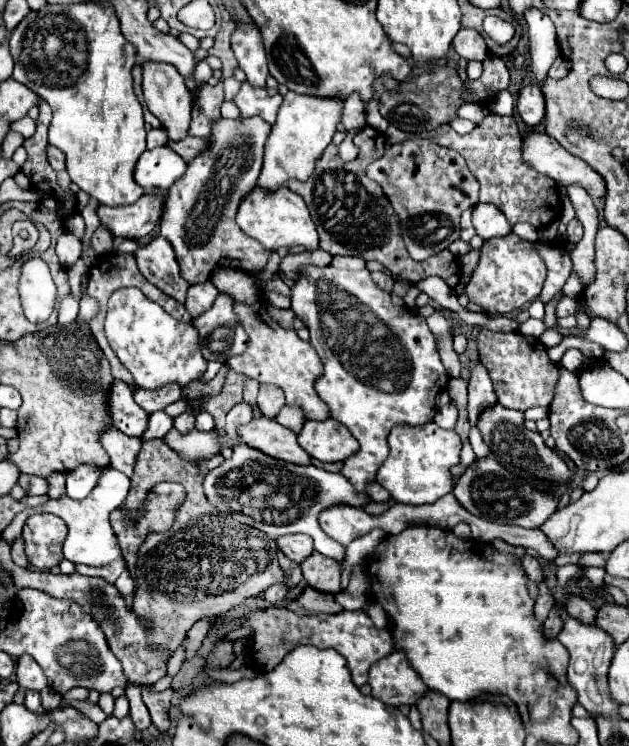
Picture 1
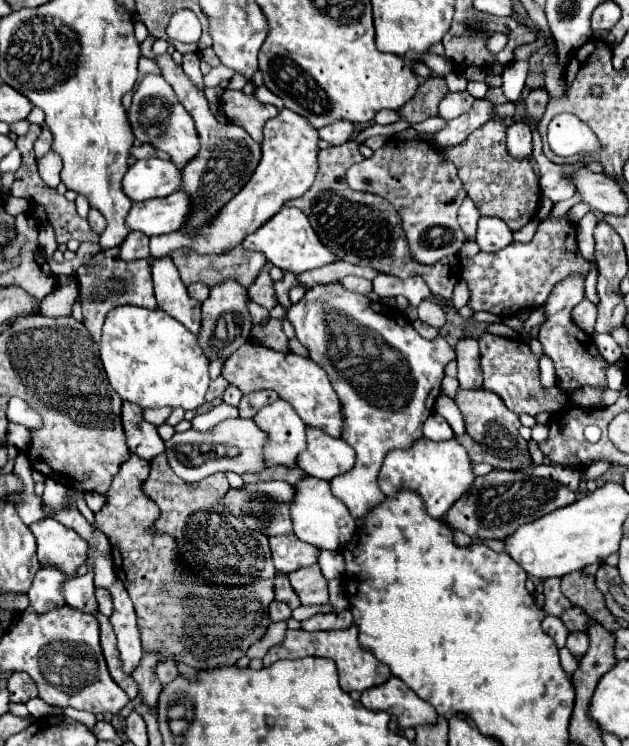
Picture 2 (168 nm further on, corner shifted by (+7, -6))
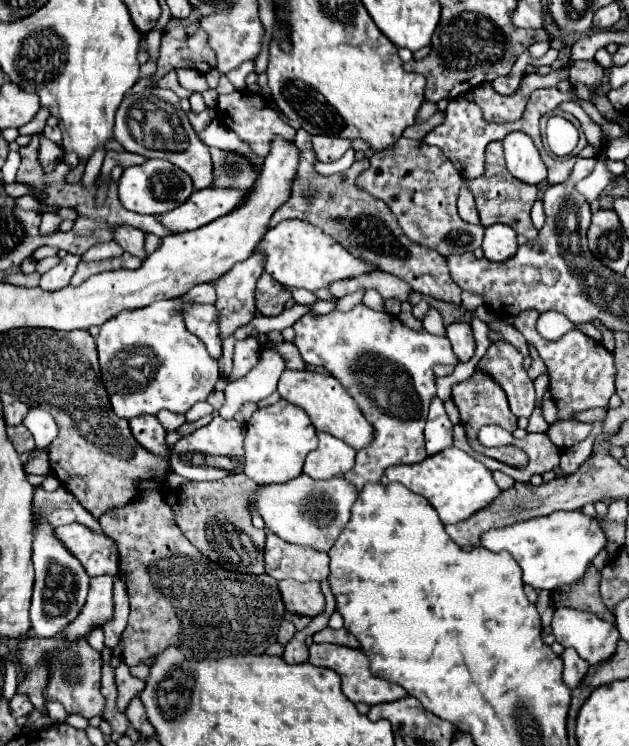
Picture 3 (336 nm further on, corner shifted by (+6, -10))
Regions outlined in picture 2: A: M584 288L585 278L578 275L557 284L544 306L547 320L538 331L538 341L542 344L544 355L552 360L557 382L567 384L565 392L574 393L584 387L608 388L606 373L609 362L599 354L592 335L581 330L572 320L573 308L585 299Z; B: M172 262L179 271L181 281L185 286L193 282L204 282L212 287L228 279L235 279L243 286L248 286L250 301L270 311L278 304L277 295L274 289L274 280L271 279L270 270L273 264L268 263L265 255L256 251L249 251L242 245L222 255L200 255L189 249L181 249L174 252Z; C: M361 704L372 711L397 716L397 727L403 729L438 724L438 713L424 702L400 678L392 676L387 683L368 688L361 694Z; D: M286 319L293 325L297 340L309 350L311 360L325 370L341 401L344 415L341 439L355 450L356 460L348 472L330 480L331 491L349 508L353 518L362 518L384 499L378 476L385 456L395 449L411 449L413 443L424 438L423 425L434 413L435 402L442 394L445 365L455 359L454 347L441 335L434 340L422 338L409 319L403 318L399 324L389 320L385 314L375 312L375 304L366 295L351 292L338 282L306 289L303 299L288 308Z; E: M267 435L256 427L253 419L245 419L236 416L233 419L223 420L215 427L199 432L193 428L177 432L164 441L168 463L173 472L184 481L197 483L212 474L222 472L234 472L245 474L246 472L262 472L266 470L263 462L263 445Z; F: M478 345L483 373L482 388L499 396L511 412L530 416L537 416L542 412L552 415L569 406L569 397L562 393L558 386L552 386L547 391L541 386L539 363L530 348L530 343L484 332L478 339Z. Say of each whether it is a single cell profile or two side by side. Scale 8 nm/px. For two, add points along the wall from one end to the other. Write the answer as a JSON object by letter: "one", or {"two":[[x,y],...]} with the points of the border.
{"A":"one","B":{"two":[[267,263],[259,270],[248,287]]},"C":"one","D":"one","E":"one","F":"one"}

